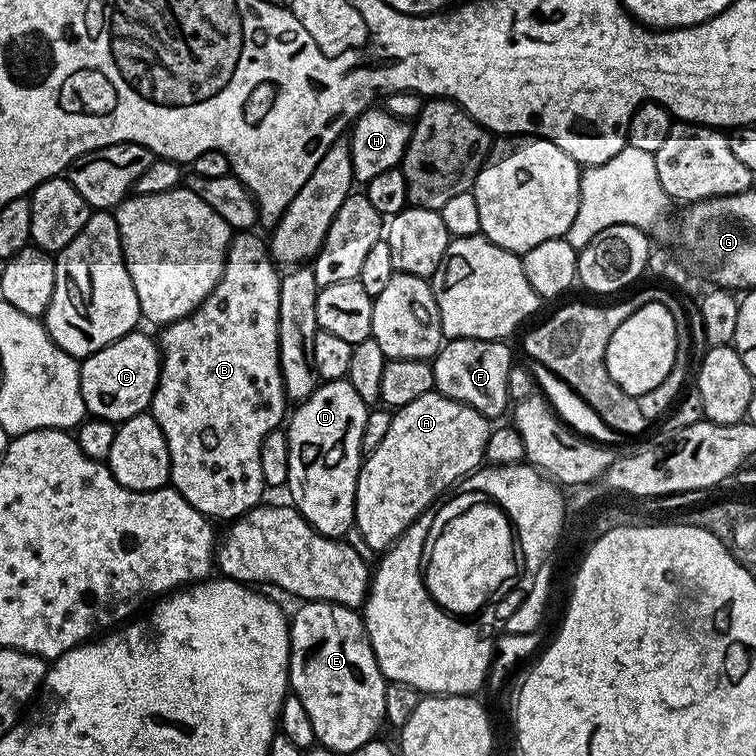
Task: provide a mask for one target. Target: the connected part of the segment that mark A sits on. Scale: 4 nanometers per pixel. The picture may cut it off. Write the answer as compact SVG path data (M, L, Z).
M435 390L395 409L390 430L386 430L386 438L382 438L382 442L378 442L375 450L363 457L360 473L356 479L354 528L357 533L360 531L360 536L364 539L363 547L373 548L376 554L391 548L399 536L419 516L429 511L453 485L481 467L486 460L485 452L490 433L488 424L490 424L489 417Z

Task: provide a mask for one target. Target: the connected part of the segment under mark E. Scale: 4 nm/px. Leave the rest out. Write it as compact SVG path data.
M310 600L299 605L300 609L296 613L291 613L290 627L290 658L288 659L288 683L291 691L302 702L302 706L306 706L306 714L310 714L310 722L314 726L314 734L316 735L316 744L321 748L329 748L338 754L354 754L366 742L377 739L380 724L385 723L384 715L386 714L386 681L382 670L378 666L378 662L374 658L374 650L368 641L368 633L364 631L364 622L361 613L354 608L347 608L341 604L331 604L330 602L322 602L321 600Z

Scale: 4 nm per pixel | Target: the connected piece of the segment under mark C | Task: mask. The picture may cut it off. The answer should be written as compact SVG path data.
M141 330L127 332L122 338L110 342L102 350L83 357L80 366L80 394L85 413L98 420L123 422L141 415L151 405L152 395L156 393L156 384L160 381L160 346Z

